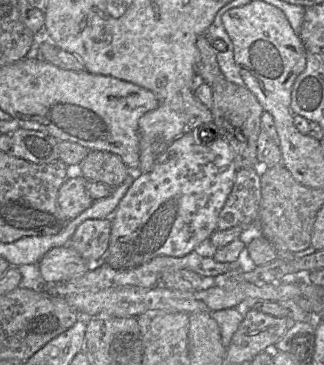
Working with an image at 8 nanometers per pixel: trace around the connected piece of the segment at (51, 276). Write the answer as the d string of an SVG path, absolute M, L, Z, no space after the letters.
M71 245L49 250L37 263L45 283L60 282L79 276L94 264L85 260Z

